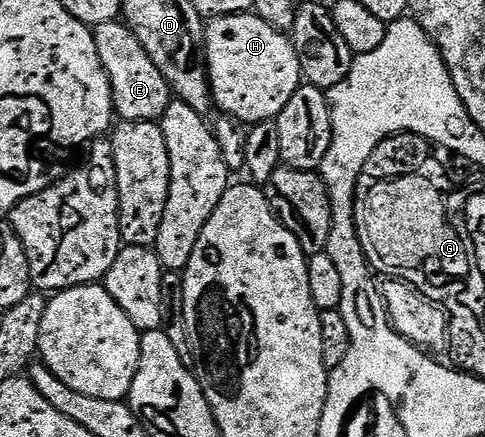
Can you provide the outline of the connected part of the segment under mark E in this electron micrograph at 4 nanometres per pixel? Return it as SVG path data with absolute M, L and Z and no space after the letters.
M118 19L96 26L93 38L95 47L99 47L99 59L109 76L116 116L122 121L160 122L169 106L171 90L133 30L124 20Z

